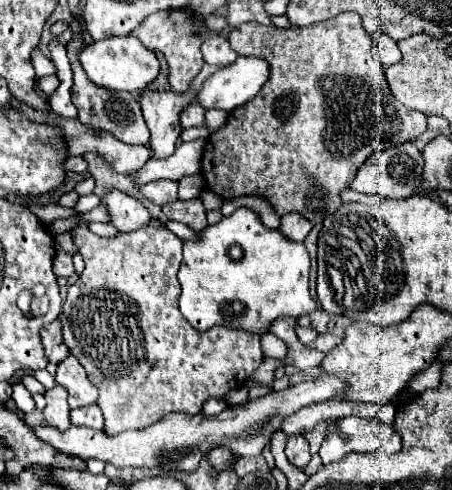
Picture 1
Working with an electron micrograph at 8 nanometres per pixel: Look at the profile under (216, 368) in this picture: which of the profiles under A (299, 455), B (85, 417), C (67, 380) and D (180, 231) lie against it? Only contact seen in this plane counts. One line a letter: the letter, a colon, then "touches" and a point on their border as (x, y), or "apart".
A: apart
B: touches (102, 415)
C: touches (86, 375)
D: touches (169, 230)

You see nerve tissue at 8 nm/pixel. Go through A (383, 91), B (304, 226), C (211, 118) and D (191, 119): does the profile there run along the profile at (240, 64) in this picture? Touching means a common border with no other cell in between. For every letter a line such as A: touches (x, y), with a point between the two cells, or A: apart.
A: touches (262, 84)
B: apart
C: touches (218, 109)
D: touches (200, 105)

